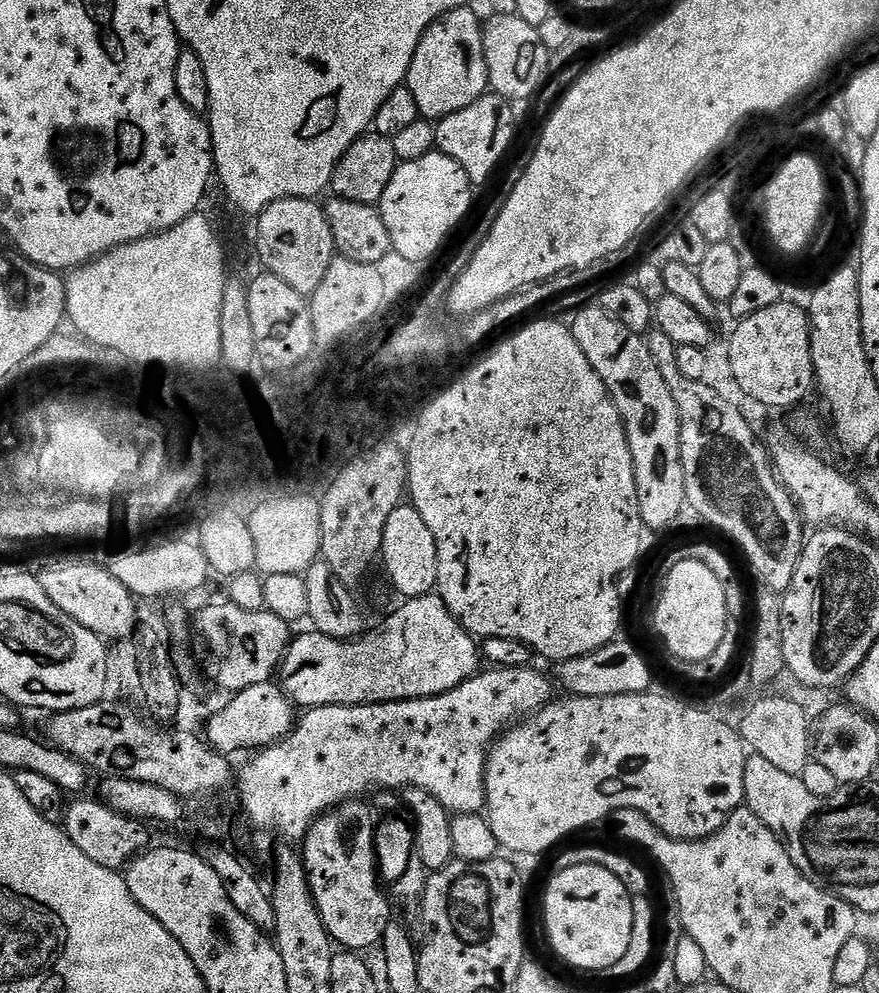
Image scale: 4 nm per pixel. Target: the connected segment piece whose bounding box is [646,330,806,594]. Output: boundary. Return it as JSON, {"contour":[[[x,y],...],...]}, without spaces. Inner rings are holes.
{"contour":[[[652,330],[647,333],[646,339],[654,362],[658,362],[658,370],[662,370],[662,378],[666,378],[666,386],[674,398],[674,406],[678,408],[687,507],[693,508],[710,527],[725,532],[740,547],[753,574],[764,583],[761,585],[767,591],[783,594],[798,570],[806,531],[804,532],[800,509],[788,489],[780,483],[777,469],[772,469],[773,461],[767,447],[762,443],[761,437],[760,440],[756,437],[751,422],[726,397],[719,396],[708,382],[691,380],[680,373],[676,362],[676,344],[670,342],[666,334]]]}

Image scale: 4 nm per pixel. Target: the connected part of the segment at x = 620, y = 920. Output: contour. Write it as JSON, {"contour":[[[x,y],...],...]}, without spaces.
{"contour":[[[572,865],[550,876],[544,888],[544,924],[553,950],[572,968],[602,974],[624,958],[630,946],[630,930],[634,930],[632,893],[600,865]]]}

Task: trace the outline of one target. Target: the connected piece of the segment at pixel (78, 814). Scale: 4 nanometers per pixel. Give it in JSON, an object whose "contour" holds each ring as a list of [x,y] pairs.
{"contour":[[[76,798],[76,800],[67,805],[66,811],[62,817],[62,827],[68,833],[70,842],[74,842],[74,846],[78,846],[78,850],[82,850],[82,854],[86,854],[86,858],[90,858],[93,862],[98,862],[98,866],[106,866],[107,868],[115,868],[117,870],[127,869],[128,865],[149,847],[148,828],[149,825],[142,820],[135,820],[129,816],[120,816],[118,813],[109,808],[107,804],[99,799],[80,800],[84,798]]]}

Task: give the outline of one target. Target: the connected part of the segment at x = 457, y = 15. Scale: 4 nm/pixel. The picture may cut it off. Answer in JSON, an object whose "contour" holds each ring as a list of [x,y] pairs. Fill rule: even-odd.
{"contour":[[[471,7],[455,8],[442,14],[424,31],[418,50],[414,50],[406,87],[414,94],[414,102],[418,102],[425,120],[439,122],[458,110],[466,110],[470,102],[489,91],[482,20],[472,11]]]}

